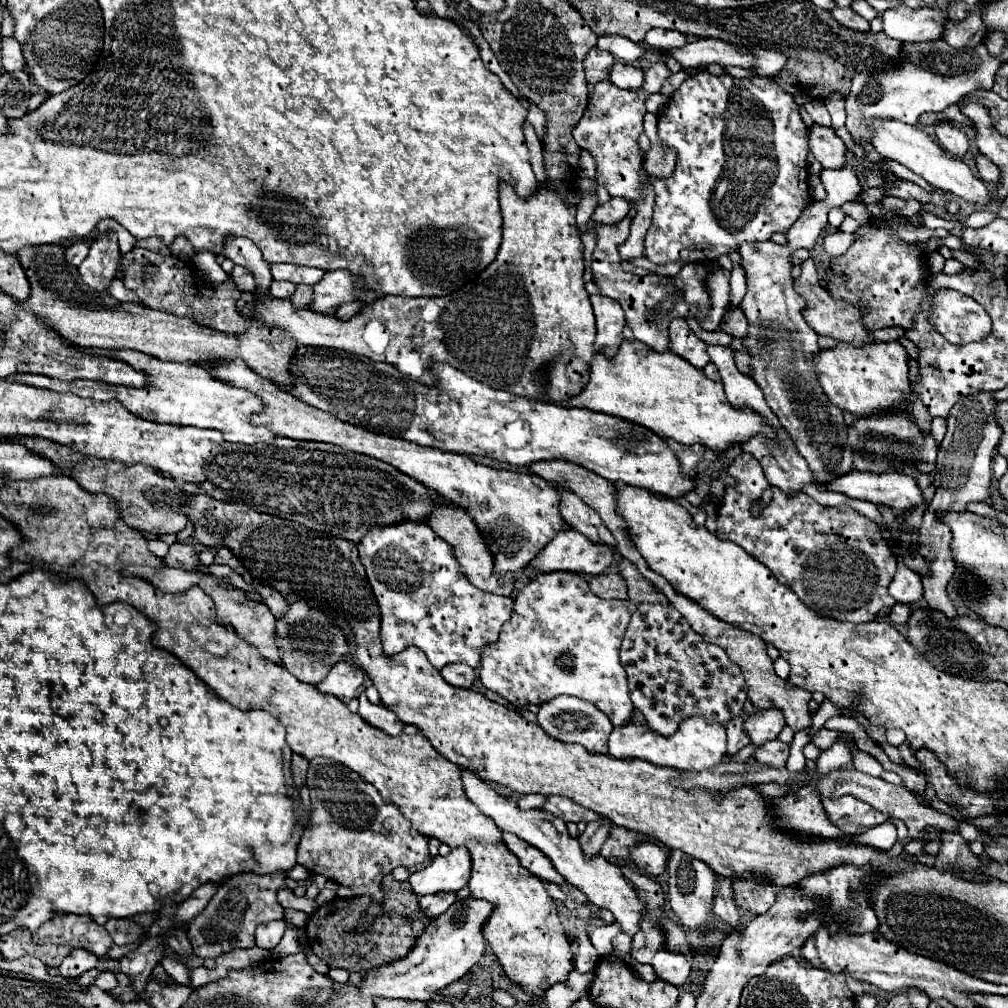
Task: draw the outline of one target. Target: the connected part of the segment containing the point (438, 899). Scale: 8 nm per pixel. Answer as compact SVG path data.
M436 892L436 894L420 896L422 910L432 918L440 916L442 912L446 912L454 902L456 902L456 892Z

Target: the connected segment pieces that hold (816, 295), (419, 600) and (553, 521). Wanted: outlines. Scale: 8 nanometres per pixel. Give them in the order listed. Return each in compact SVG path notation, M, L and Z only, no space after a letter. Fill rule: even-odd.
M809 258L801 264L801 274L794 280L795 291L804 298L806 308L804 308L804 320L810 324L810 328L814 328L820 336L832 336L838 342L846 342L846 344L854 344L854 346L866 346L874 342L874 336L870 334L870 330L864 326L864 312L860 312L858 304L850 304L844 300L836 300L832 298L820 284L816 278L816 264L814 260Z
M404 520L400 524L388 524L382 528L372 528L358 542L358 556L366 568L366 578L372 586L380 608L380 640L386 656L394 656L408 646L420 648L436 670L442 670L446 664L468 664L476 668L480 664L482 648L494 644L502 624L512 614L512 598L496 596L482 592L476 586L464 580L464 574L458 572L458 564L452 556L452 548L440 540L424 522Z
M232 360L232 364L210 364L208 370L212 372L212 376L218 376L218 380L250 390L264 400L266 410L260 416L252 416L252 422L256 426L266 426L282 438L328 442L344 450L384 460L386 464L392 464L396 470L418 480L426 488L440 492L444 500L460 504L460 508L470 514L484 544L492 552L496 574L516 572L524 568L558 532L568 528L558 510L560 492L534 474L488 468L472 462L464 454L440 452L436 448L420 448L418 444L400 438L390 438L384 434L368 432L364 428L356 428L352 424L344 424L336 416L328 416L328 412L320 412L318 408L308 406L306 402L298 400L270 380L264 380L252 368L248 368L244 360Z

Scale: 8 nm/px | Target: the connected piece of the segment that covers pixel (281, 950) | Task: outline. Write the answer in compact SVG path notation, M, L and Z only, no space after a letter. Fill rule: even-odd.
M288 924L282 942L272 950L272 954L274 954L276 958L284 958L284 956L288 956L288 954L296 954L296 952L300 950L300 946L296 944L296 932L300 932L300 928Z

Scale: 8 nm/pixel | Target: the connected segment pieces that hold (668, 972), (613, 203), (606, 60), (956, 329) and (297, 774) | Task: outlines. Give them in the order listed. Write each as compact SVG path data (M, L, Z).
M656 952L650 966L654 968L658 980L664 980L672 986L686 984L690 976L690 962L684 956L672 956L672 952Z
M612 197L608 202L600 204L594 214L592 214L592 220L596 224L616 224L620 222L622 218L625 218L630 209L630 203L621 197Z
M596 46L584 56L584 72L586 72L586 82L588 84L596 84L600 80L608 78L608 68L612 68L614 64L614 56L610 56L608 52L598 50Z
M954 290L936 294L930 322L952 344L980 342L992 328L990 316L984 312L984 308L980 308L980 304L976 304L972 298Z
M294 754L292 756L292 778L298 784L298 788L306 780L306 770L308 770L308 760L304 756L300 756L300 754Z

